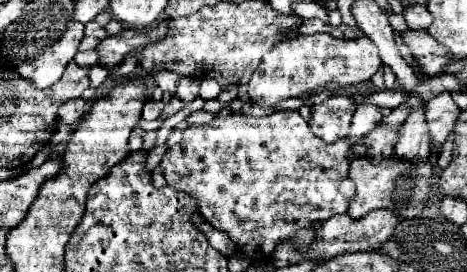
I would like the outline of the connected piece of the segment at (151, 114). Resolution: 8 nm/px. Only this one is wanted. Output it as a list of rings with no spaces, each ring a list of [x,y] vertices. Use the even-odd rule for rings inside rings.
[[[166,92],[164,93],[164,98],[160,101],[148,99],[143,106],[142,115],[141,115],[142,119],[147,121],[152,121],[157,119],[170,98],[171,94]]]

